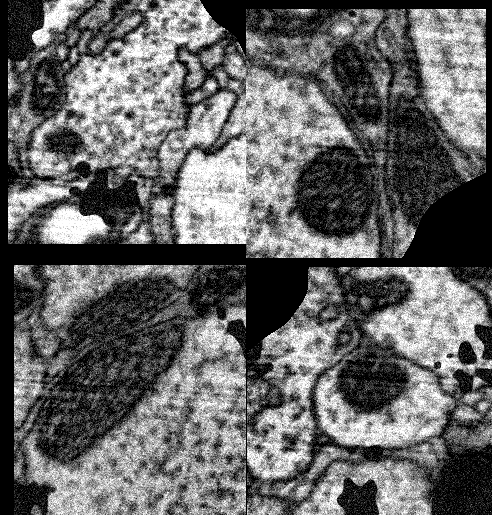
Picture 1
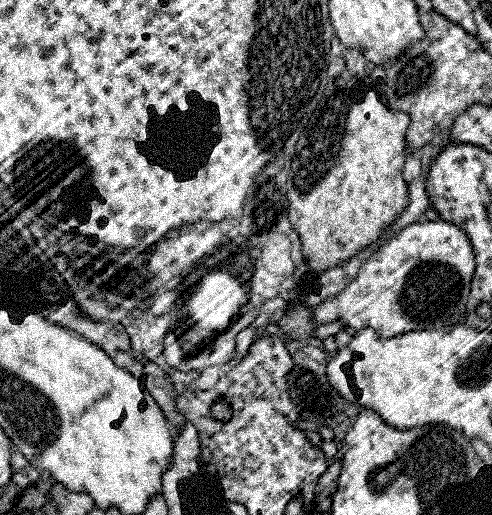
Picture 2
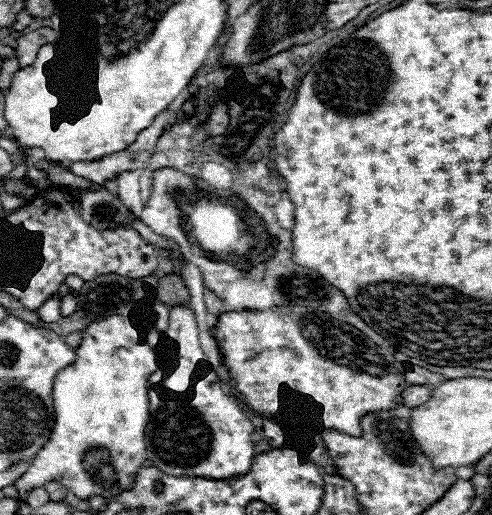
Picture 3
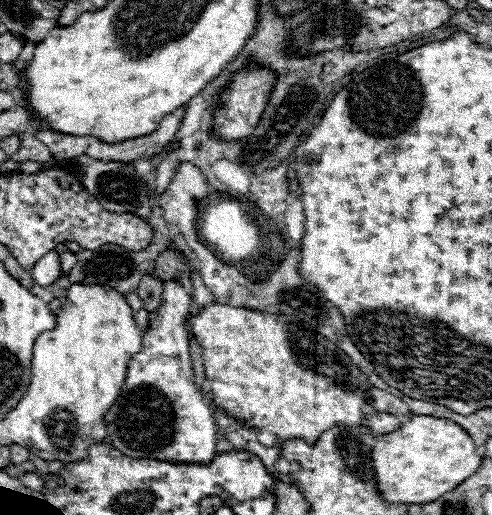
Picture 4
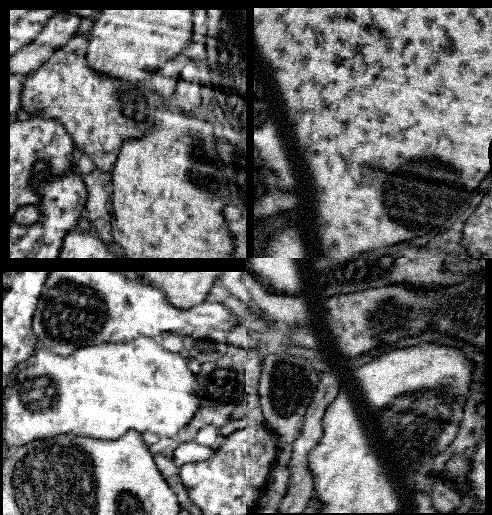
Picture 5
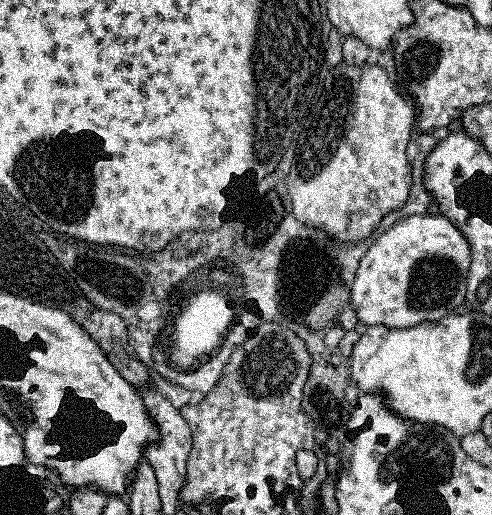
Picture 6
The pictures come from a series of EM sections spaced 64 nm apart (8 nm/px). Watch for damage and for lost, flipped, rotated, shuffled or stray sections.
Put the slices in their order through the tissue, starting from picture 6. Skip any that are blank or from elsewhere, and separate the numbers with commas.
6, 1, 2, 3, 4, 5

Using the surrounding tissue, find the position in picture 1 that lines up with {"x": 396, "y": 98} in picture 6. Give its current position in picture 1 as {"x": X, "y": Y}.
{"x": 42, "y": 288}

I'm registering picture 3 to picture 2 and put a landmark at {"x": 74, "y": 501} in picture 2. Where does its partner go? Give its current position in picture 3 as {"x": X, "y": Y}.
{"x": 30, "y": 52}

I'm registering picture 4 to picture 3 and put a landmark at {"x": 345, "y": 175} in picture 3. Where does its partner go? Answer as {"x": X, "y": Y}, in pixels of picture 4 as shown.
{"x": 358, "y": 194}

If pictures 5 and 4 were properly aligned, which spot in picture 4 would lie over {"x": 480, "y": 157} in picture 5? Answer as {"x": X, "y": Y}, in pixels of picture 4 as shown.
{"x": 437, "y": 59}

